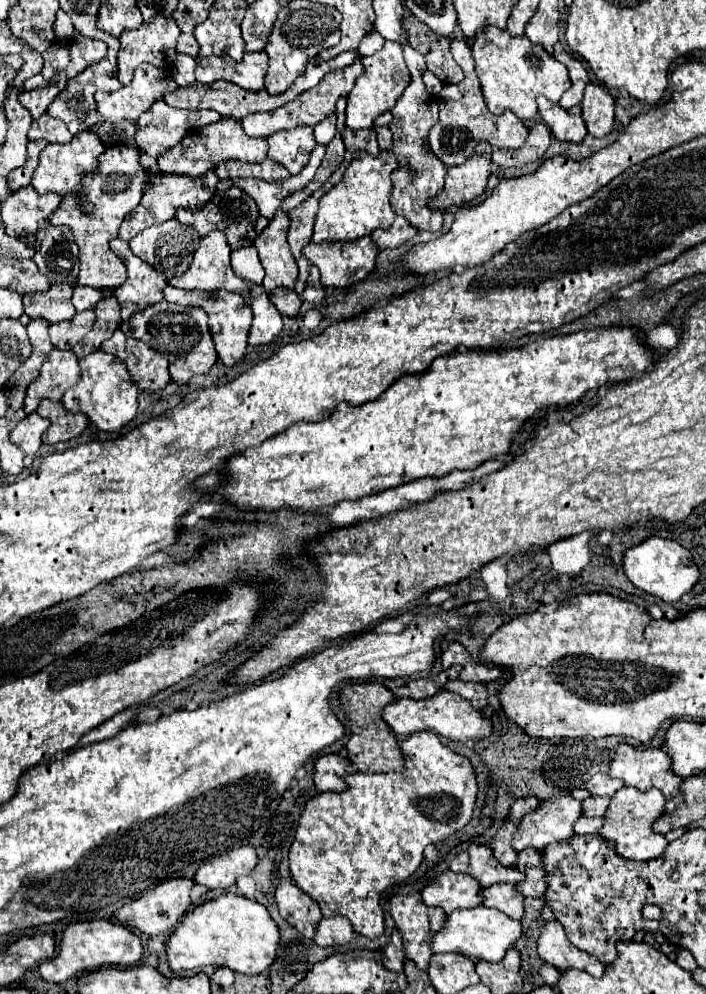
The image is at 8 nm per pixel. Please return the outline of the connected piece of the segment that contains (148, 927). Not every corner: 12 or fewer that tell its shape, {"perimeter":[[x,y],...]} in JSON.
{"perimeter":[[172,878],[124,904],[114,918],[154,936],[190,908],[190,878]]}

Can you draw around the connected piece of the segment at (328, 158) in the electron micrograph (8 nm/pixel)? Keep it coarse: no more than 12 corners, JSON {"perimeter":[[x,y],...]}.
{"perimeter":[[334,136],[312,184],[316,188],[330,178],[344,158],[344,142]]}

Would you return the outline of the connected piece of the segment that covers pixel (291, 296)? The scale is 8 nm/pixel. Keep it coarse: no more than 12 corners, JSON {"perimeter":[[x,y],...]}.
{"perimeter":[[278,288],[270,300],[284,316],[296,316],[302,300],[294,290]]}

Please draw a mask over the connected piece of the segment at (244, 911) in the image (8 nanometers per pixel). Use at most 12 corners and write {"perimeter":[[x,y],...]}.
{"perimeter":[[222,894],[166,942],[174,972],[274,962],[278,926],[262,904]]}

